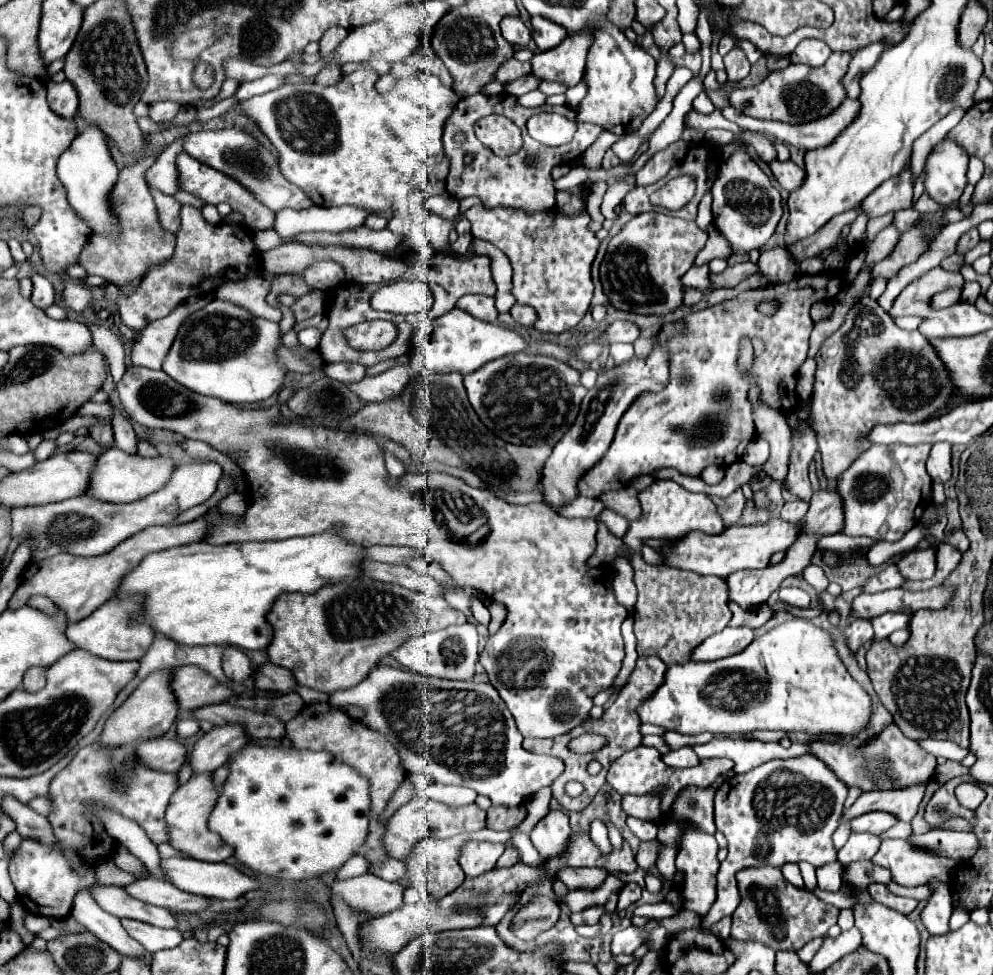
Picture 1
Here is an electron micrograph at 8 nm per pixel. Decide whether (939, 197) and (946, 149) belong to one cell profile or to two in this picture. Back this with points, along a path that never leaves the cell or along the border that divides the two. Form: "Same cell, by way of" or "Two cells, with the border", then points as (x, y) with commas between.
Same cell, by way of (941, 177)

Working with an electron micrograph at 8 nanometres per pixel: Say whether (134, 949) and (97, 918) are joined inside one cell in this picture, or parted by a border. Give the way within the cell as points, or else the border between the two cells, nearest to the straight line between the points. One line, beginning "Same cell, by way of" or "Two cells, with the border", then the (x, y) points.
Same cell, by way of (107, 922)

